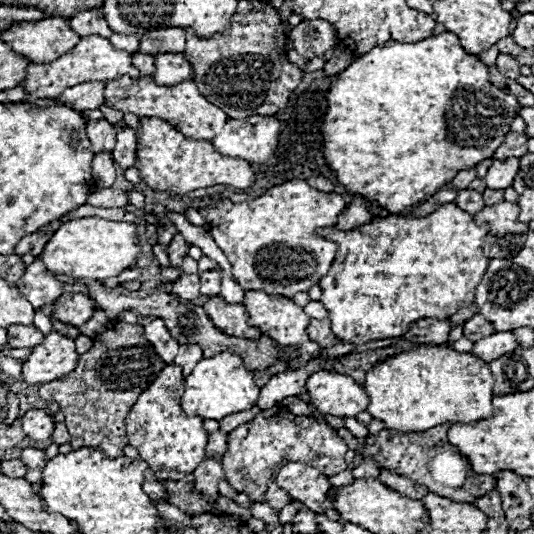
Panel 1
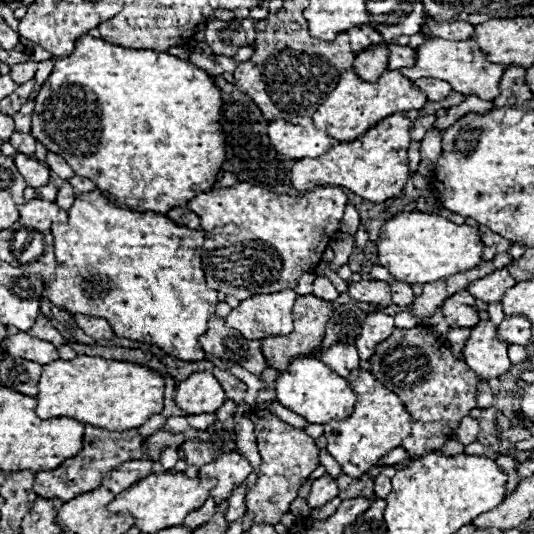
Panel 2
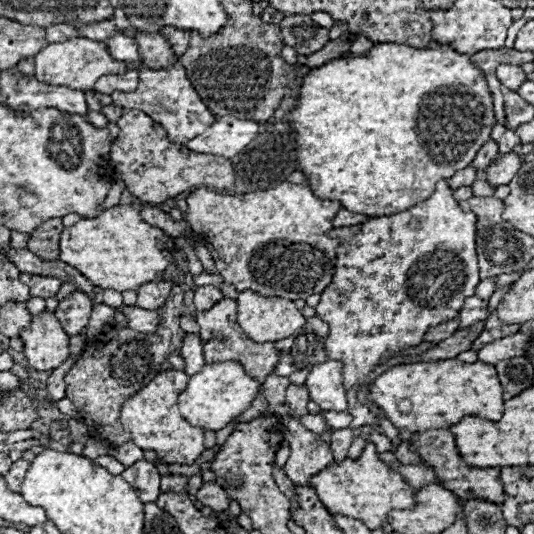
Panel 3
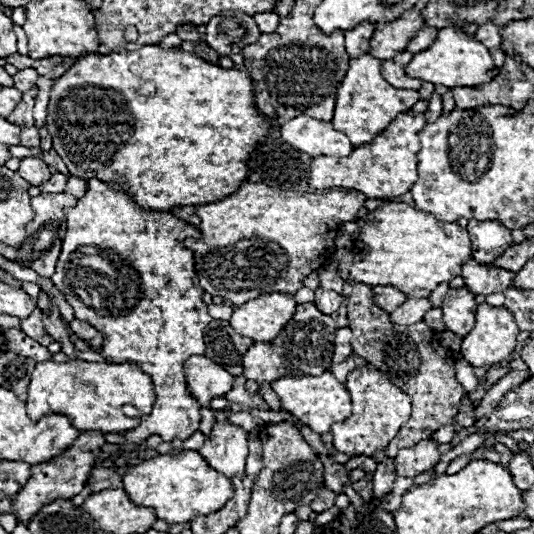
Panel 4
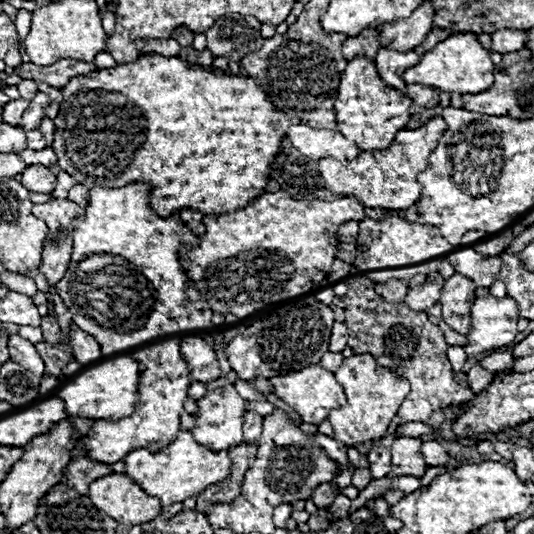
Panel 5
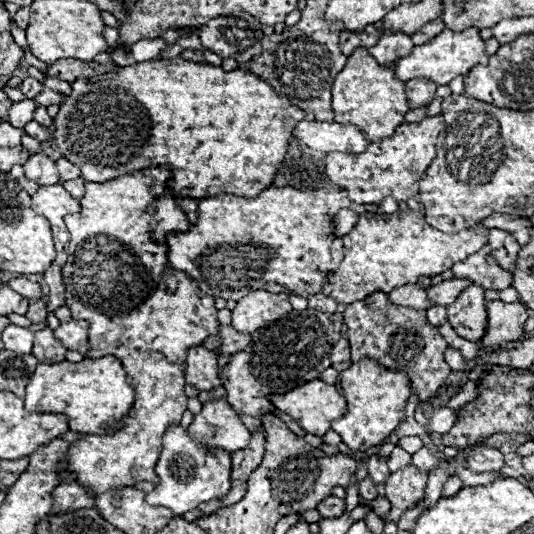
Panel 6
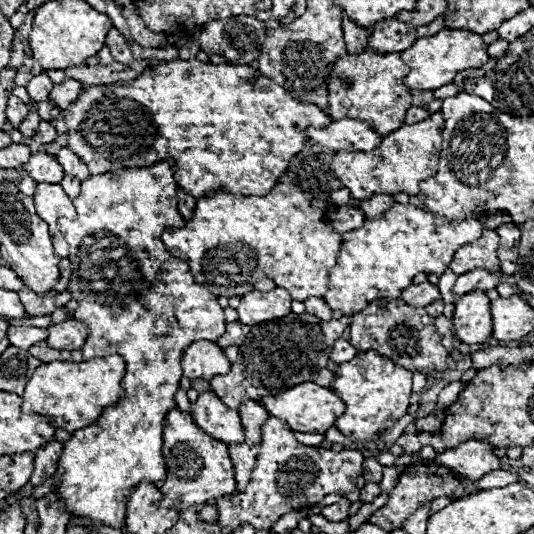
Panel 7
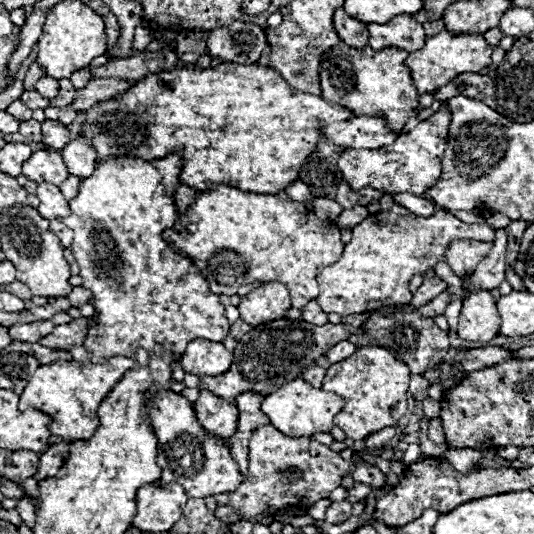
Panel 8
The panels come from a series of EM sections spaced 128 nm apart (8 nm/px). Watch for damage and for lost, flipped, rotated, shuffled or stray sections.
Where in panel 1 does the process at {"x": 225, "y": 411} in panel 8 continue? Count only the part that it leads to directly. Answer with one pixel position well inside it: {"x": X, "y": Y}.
{"x": 297, "y": 481}

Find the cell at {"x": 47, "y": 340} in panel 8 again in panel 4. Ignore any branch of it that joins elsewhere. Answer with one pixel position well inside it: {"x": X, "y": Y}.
{"x": 83, "y": 330}

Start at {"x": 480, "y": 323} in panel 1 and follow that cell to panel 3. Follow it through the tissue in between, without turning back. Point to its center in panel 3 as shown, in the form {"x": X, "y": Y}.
{"x": 494, "y": 329}

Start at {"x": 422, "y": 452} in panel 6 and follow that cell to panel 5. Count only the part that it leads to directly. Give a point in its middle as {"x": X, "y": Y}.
{"x": 434, "y": 453}

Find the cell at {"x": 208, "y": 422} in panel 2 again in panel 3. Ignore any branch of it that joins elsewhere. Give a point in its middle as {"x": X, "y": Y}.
{"x": 314, "y": 423}

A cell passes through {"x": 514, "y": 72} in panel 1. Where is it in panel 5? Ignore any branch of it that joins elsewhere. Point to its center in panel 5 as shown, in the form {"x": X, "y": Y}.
{"x": 27, "y": 89}

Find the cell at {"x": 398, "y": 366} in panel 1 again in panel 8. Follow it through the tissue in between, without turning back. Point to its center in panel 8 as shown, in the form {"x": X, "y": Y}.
{"x": 69, "y": 392}

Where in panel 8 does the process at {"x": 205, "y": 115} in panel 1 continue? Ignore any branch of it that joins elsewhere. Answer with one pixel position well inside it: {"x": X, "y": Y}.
{"x": 371, "y": 83}

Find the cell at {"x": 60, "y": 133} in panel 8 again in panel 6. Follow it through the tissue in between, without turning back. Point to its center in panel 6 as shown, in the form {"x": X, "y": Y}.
{"x": 40, "y": 133}

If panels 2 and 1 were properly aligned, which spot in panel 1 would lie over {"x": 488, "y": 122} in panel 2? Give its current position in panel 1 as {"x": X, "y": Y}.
{"x": 45, "y": 122}

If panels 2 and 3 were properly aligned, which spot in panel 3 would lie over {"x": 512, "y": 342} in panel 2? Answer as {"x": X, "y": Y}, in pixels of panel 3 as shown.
{"x": 21, "y": 342}

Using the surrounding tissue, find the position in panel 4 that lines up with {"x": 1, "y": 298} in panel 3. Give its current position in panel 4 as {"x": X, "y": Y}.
{"x": 532, "y": 298}

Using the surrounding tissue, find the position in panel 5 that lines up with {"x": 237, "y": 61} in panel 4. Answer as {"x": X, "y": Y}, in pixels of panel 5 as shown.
{"x": 238, "y": 64}

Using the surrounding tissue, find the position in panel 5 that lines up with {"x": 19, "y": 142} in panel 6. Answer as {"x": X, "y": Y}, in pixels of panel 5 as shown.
{"x": 22, "y": 149}

